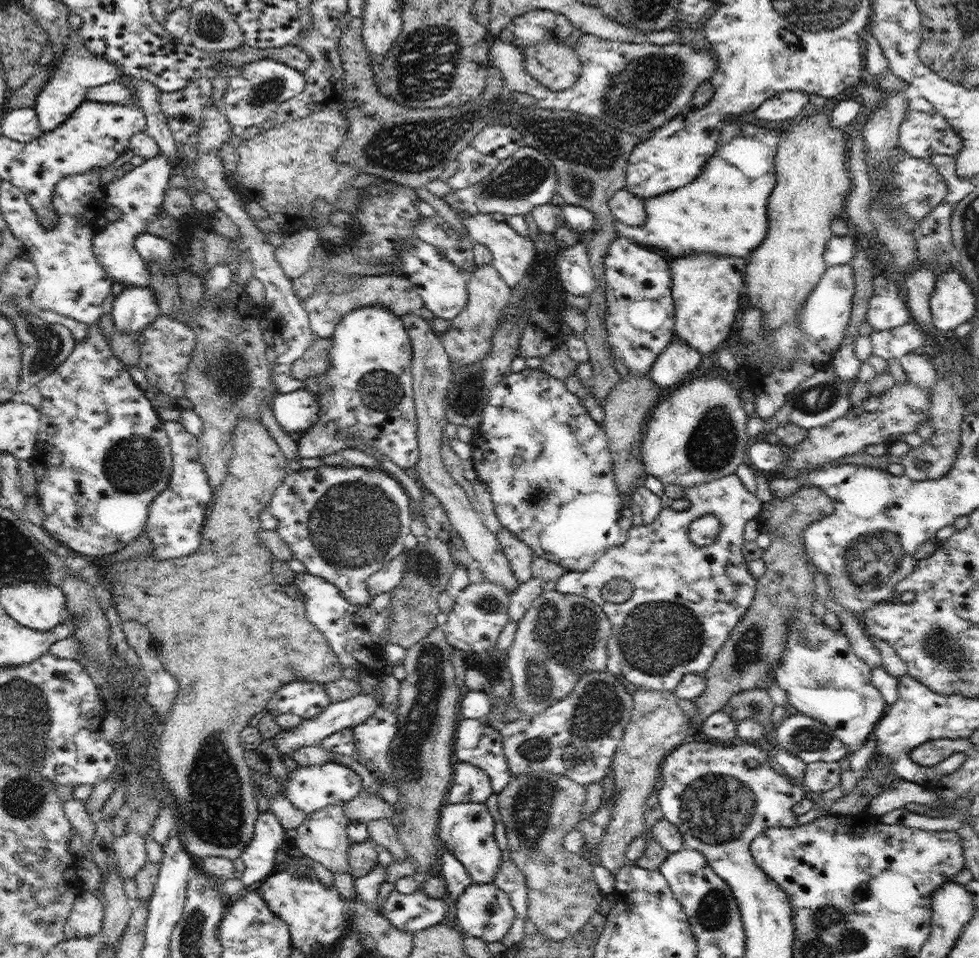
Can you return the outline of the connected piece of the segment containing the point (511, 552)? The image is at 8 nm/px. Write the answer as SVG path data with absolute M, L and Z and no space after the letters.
M502 528L502 530L498 532L497 537L510 563L514 579L518 581L519 584L522 584L530 580L530 578L533 578L531 565L534 552L530 546L522 542L522 540L506 528Z

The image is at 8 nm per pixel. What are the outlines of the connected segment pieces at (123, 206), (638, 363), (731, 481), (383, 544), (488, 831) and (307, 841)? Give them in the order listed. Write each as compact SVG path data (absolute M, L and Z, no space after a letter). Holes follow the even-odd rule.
M160 152L156 157L147 159L143 166L126 171L122 178L111 177L110 181L105 183L107 202L120 208L122 216L97 231L92 242L92 251L106 272L126 287L150 287L156 283L145 260L134 248L134 241L138 233L146 232L148 223L156 219L158 208L164 204L171 173L170 155Z
M617 236L608 246L604 264L608 305L605 324L612 356L614 351L634 375L649 373L657 357L670 345L675 330L668 258L626 236Z
M735 472L718 480L687 486L684 493L690 501L690 507L679 511L667 504L666 508L660 509L654 521L632 525L624 544L610 547L588 570L567 570L558 578L555 586L558 592L589 598L602 608L611 622L611 635L606 645L607 670L618 678L626 678L637 688L674 691L686 674L708 671L716 653L751 607L756 592L757 580L750 574L742 545L746 523L762 515L762 501L744 487ZM706 514L712 514L720 520L720 533L714 543L699 547L690 539L688 530L694 520ZM614 578L626 578L632 583L632 596L625 603L607 602L599 592L606 582Z
M322 465L300 471L288 469L284 481L274 489L268 510L278 520L275 531L292 550L294 558L304 564L305 573L338 586L342 596L356 606L370 604L372 597L368 592L367 579L403 554L404 540L410 534L410 524L415 517L412 499L398 480L384 470L356 465Z
M446 802L441 809L438 823L440 845L454 852L466 871L470 873L472 883L492 883L502 861L501 851L496 843L495 821L489 814L485 804L478 802L464 802L452 804Z
M329 805L321 811L316 811L312 817L306 815L303 824L296 828L298 835L290 841L290 844L300 849L308 860L320 862L332 874L336 874L336 872L350 873L350 865L348 865L350 841L346 832L348 823L345 805Z

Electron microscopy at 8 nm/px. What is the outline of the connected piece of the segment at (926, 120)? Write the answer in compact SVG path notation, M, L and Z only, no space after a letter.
M922 96L911 100L909 104L909 110L906 111L906 116L902 118L902 124L898 128L898 145L902 150L926 161L930 161L934 154L956 157L958 150L962 150L962 137L950 127L942 114L934 110L932 104Z

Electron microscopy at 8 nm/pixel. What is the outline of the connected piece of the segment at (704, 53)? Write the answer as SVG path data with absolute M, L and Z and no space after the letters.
M585 33L573 46L582 64L579 77L570 88L559 92L548 89L526 72L525 52L513 43L496 37L488 56L501 70L504 89L526 93L542 108L571 110L598 117L616 129L644 139L674 116L686 112L688 106L692 106L698 85L716 72L716 54L710 46L696 51L689 42L636 44Z

